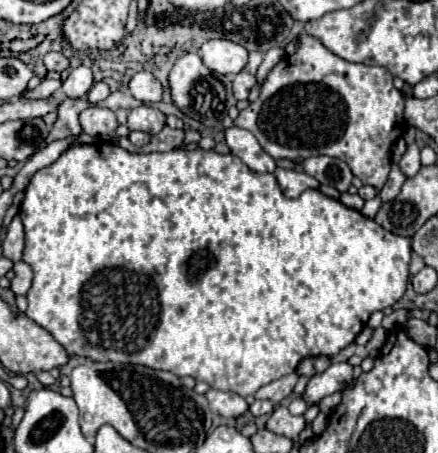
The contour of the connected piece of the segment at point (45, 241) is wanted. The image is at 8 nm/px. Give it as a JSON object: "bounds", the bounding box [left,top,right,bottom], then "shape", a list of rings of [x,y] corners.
{"bounds":[20,140,412,396],"shape":[[[104,140],[72,146],[54,164],[32,176],[20,206],[20,218],[26,228],[26,248],[22,260],[34,270],[34,282],[26,294],[26,316],[46,328],[68,350],[68,354],[86,356],[96,362],[110,360],[168,370],[180,378],[192,376],[212,388],[228,390],[240,396],[254,394],[260,386],[294,372],[306,356],[334,356],[344,346],[352,344],[372,312],[392,306],[406,292],[412,252],[408,238],[386,232],[374,220],[344,206],[340,200],[328,198],[320,190],[306,190],[298,198],[286,198],[274,174],[256,174],[234,154],[218,154],[216,150],[202,148],[178,148],[164,154],[132,154]]]}

